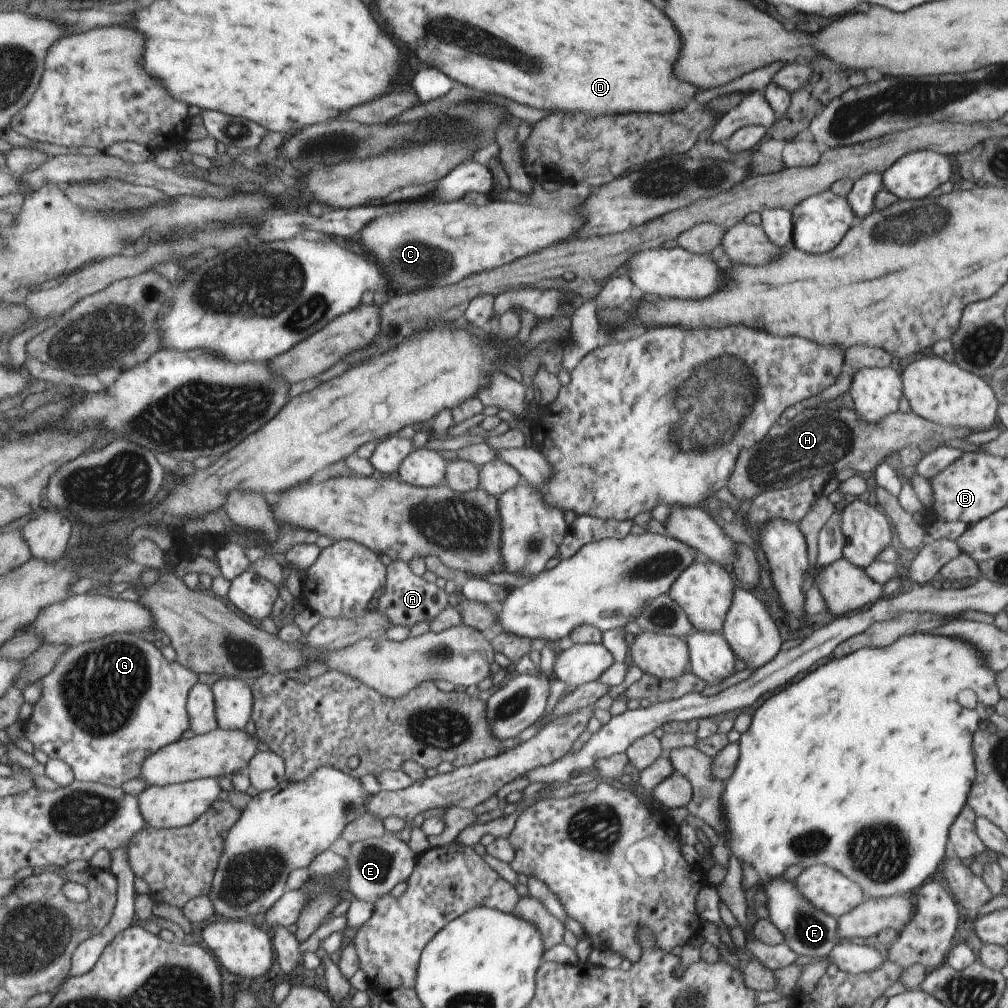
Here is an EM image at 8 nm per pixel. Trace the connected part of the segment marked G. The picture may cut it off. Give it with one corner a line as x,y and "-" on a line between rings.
113,634
113,636
106,636
103,639
94,641
87,641
78,645
72,645
67,649
65,654
62,654
53,668
53,672
49,676
45,676
38,680
39,686
42,688
42,695
40,699
32,706
32,713
28,721
24,734
26,738
33,744
36,750
41,750
50,759
63,760
73,768
75,778
80,781
90,783
103,783
113,787
120,787
128,780
139,778
143,764
149,756
157,754
159,750
163,750
170,744
179,742
181,736
189,730
191,722
189,720
188,712
188,698
192,688
199,682
199,676
192,669
187,668
186,665
174,661
167,660
163,656
162,648
157,648
155,642
149,642
139,634

